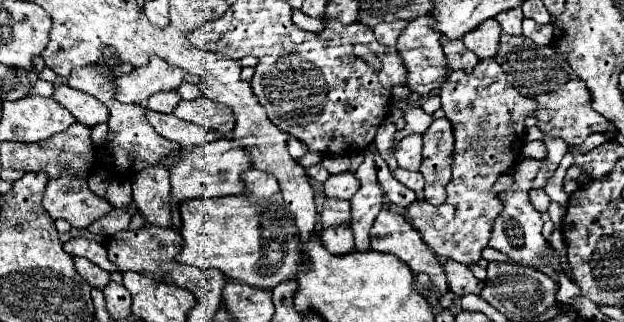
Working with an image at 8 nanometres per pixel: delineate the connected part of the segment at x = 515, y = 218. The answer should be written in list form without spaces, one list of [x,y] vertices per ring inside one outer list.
[[[524,157],[516,163],[516,171],[514,171],[514,179],[516,179],[516,187],[510,191],[500,193],[500,199],[504,199],[504,209],[502,213],[496,217],[494,229],[492,229],[492,237],[488,241],[488,247],[494,247],[496,251],[504,253],[510,261],[514,263],[522,263],[522,265],[532,265],[532,267],[544,267],[550,265],[556,275],[558,275],[558,283],[560,283],[560,293],[558,293],[558,303],[566,303],[570,299],[578,299],[582,293],[576,287],[576,283],[566,275],[566,271],[560,265],[560,255],[556,249],[550,247],[550,243],[542,237],[542,219],[540,213],[536,209],[532,209],[530,199],[528,199],[528,191],[532,189],[532,179],[536,177],[538,169],[540,169],[542,161],[540,159],[532,159],[532,157]]]

